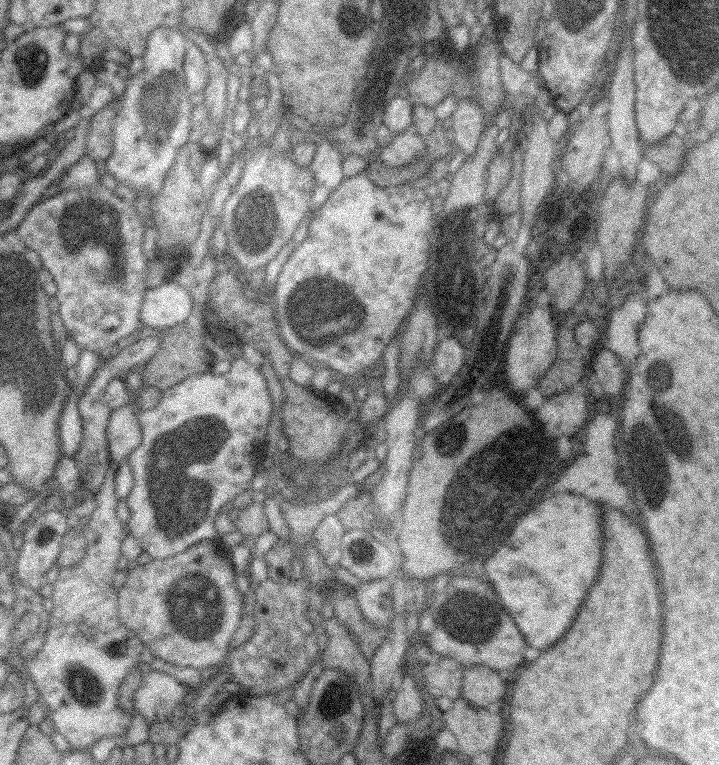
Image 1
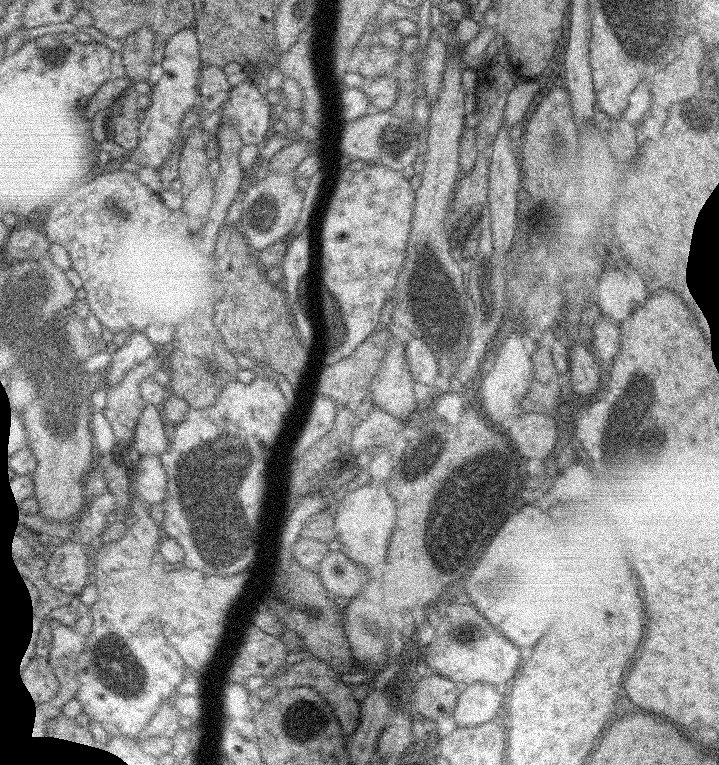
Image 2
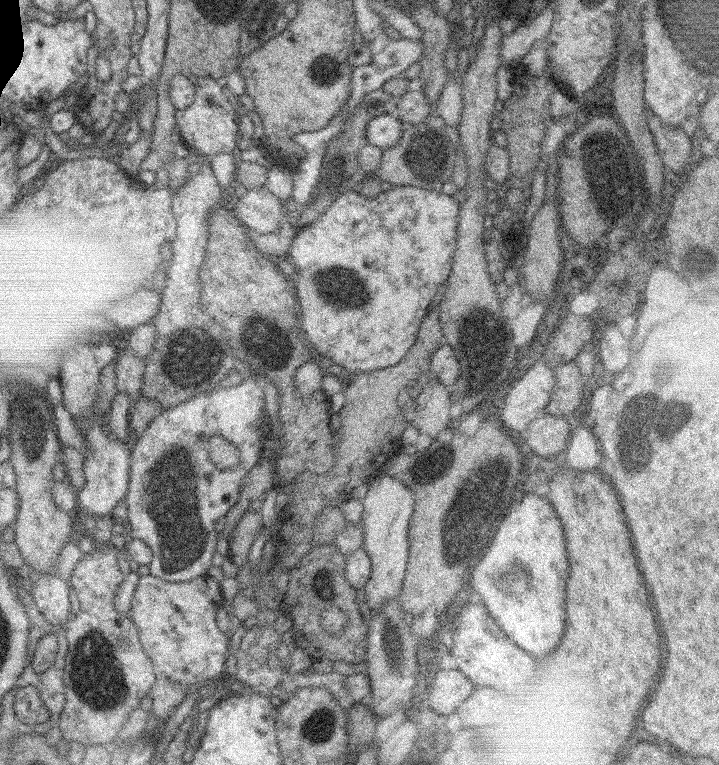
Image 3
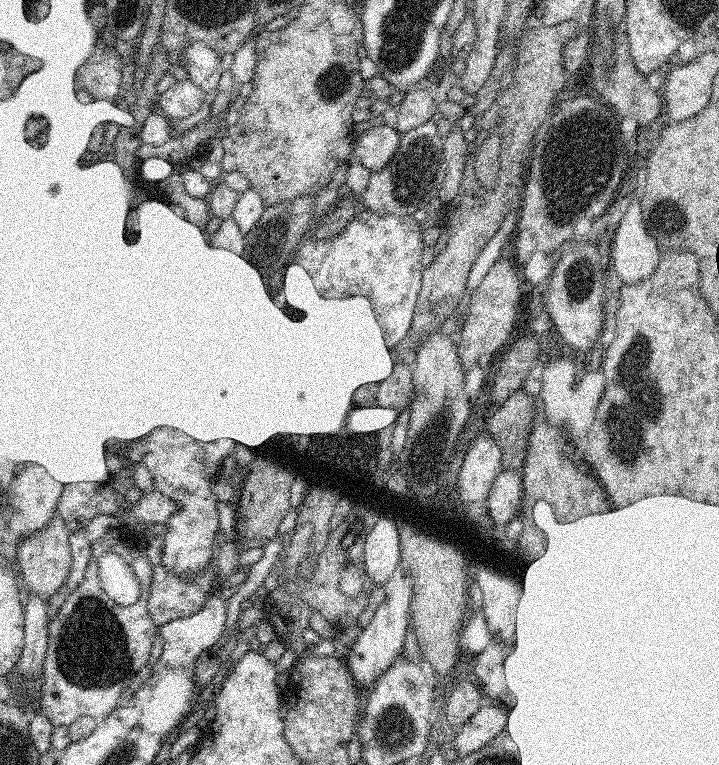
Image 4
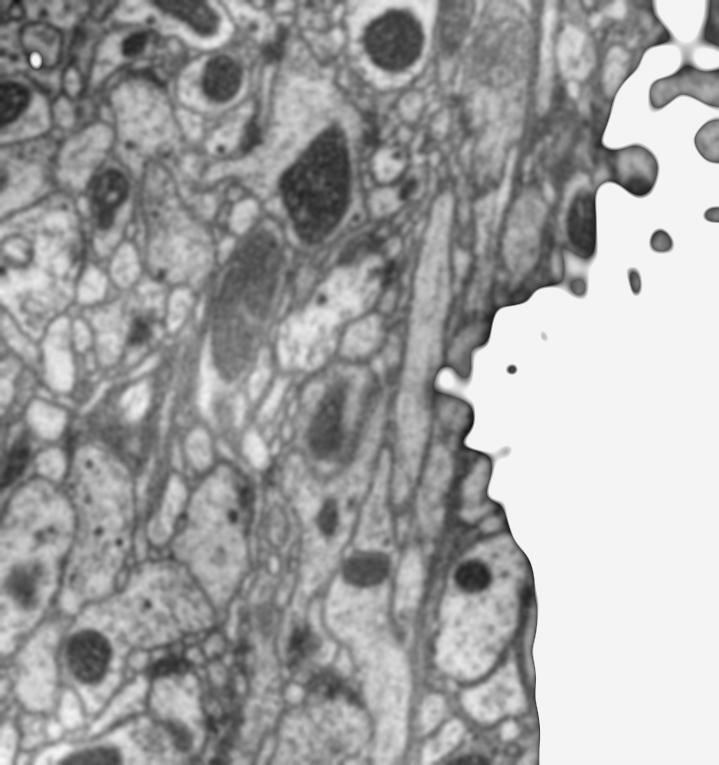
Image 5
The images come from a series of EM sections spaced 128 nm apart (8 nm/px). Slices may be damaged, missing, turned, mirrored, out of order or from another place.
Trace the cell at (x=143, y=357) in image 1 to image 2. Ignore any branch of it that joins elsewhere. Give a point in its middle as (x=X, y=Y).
(x=124, y=404)

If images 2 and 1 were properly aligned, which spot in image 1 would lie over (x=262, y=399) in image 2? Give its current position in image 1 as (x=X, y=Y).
(x=234, y=390)

